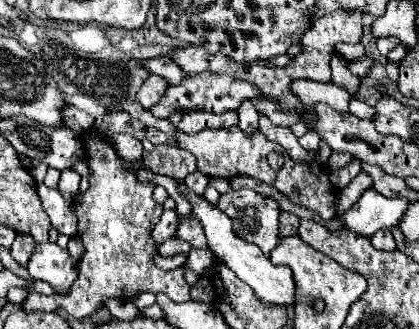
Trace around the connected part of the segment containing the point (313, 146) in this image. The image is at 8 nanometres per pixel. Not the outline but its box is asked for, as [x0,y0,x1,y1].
[298,132,320,152]

